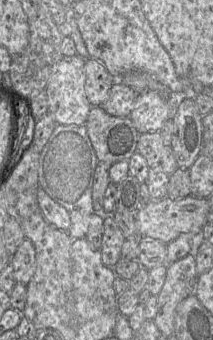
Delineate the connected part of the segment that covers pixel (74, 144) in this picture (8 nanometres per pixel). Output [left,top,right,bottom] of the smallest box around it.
[38,124,98,239]

